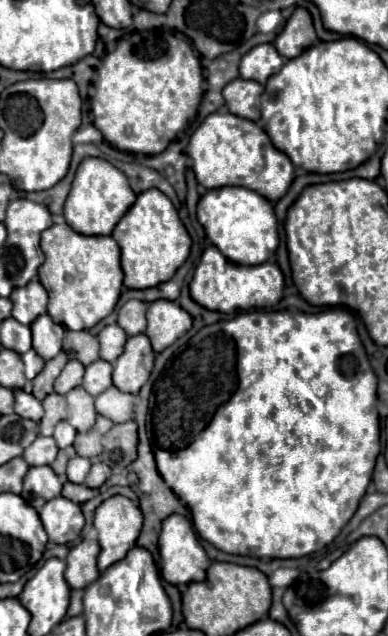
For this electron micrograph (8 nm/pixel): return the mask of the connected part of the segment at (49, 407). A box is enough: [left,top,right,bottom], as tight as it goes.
[40,394,66,436]

